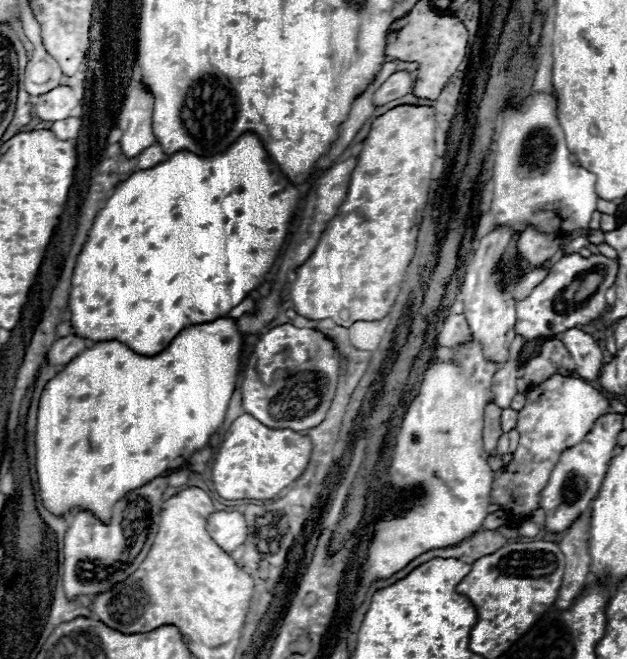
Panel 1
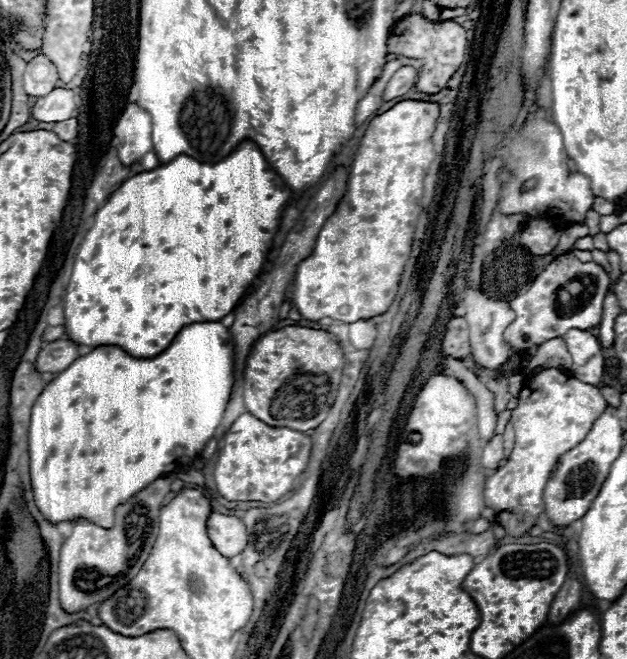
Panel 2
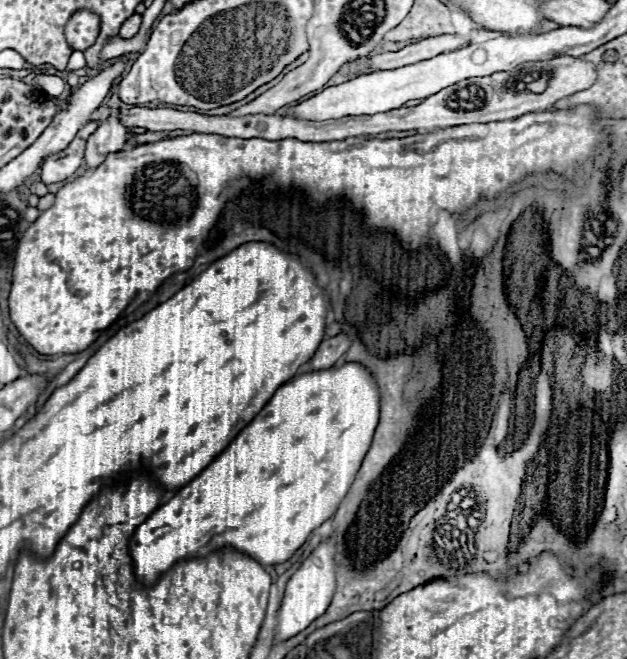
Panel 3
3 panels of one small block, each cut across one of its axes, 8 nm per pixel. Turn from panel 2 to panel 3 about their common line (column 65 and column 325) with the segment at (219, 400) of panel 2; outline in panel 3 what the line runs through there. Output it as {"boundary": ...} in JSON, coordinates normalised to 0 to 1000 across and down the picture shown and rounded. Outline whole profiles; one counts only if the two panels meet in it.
{"boundary":[[[549,549],[539,558],[523,558],[523,561],[478,568],[466,580],[456,580],[453,586],[447,586],[437,595],[437,601],[408,628],[408,634],[380,659],[380,665],[373,665],[364,674],[364,680],[354,689],[348,689],[348,695],[335,707],[329,707],[303,734],[297,734],[290,744],[284,744],[278,756],[271,756],[262,768],[255,768],[252,774],[246,774],[233,786],[233,792],[226,792],[217,801],[214,813],[207,816],[207,844],[211,844],[217,880],[230,892],[239,892],[255,877],[255,871],[268,868],[284,850],[290,850],[290,847],[322,847],[322,844],[332,844],[335,838],[344,838],[344,835],[354,835],[354,832],[373,832],[373,835],[399,844],[402,850],[408,850],[418,859],[437,859],[437,856],[456,853],[491,819],[491,813],[504,801],[510,801],[514,792],[526,789],[533,783],[533,777],[539,774],[545,756],[552,753],[552,747],[555,747],[555,741],[558,741],[558,734],[561,734],[561,728],[565,728],[565,722],[568,722],[568,716],[571,716],[571,710],[574,710],[574,704],[577,704],[587,680],[590,680],[590,671],[593,671],[600,643],[603,643],[603,586],[596,583],[593,568],[577,552]]]}

